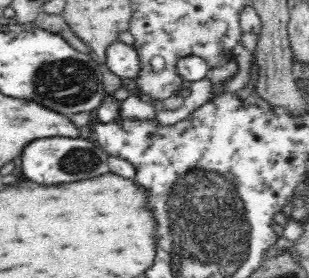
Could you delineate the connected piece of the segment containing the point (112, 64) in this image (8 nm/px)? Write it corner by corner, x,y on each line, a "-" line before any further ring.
120,41
110,45
102,60
106,69
120,79
125,77
138,77
140,75
140,57
132,45
126,45

